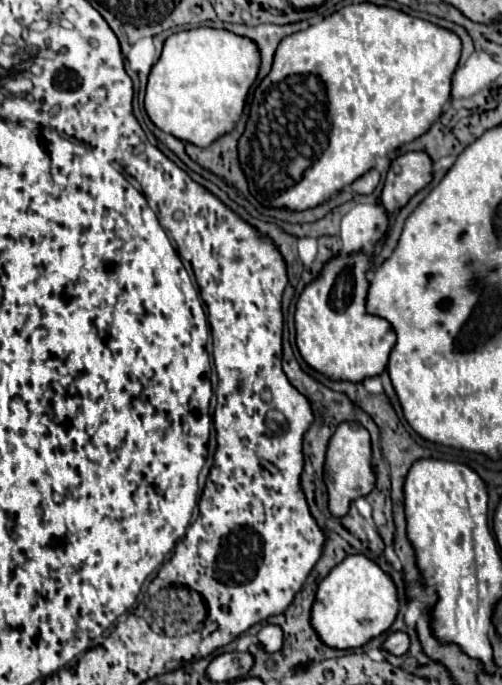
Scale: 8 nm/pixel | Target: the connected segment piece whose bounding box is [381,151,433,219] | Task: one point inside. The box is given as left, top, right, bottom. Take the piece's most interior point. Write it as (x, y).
(415, 168)

